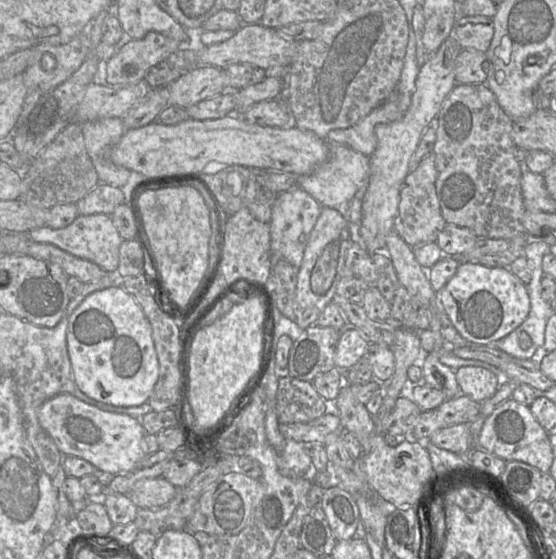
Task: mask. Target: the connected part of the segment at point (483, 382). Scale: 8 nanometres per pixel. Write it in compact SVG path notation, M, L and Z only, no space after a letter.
M476 366L460 367L455 370L455 378L460 393L479 403L492 397L503 380L502 376Z

